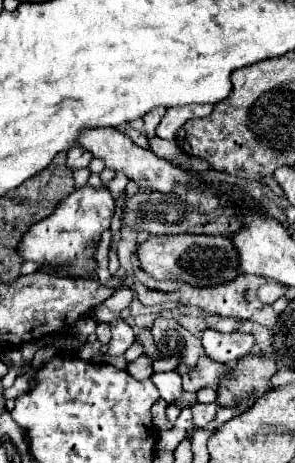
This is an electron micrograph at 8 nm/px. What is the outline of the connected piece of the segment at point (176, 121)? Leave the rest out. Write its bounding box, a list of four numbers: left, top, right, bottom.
[156,106,213,140]

